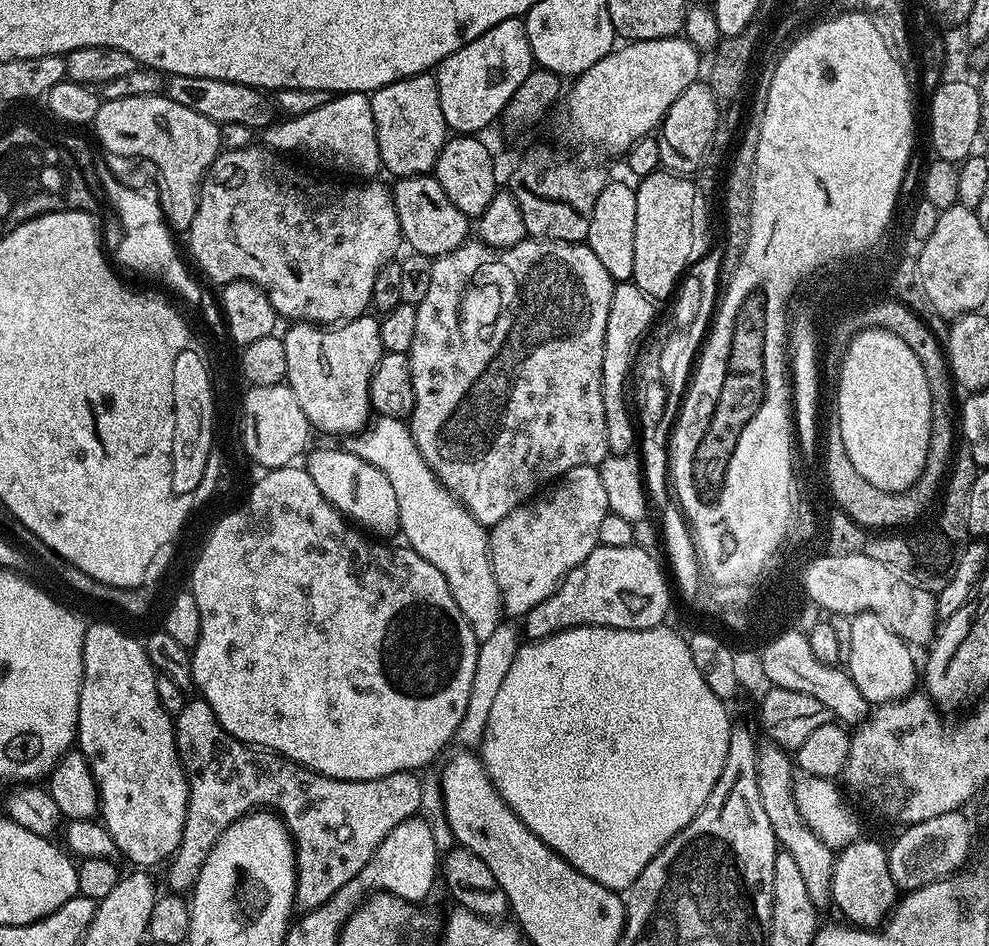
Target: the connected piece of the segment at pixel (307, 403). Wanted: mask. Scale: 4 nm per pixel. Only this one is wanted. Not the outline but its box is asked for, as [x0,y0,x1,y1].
[282,314,385,438]

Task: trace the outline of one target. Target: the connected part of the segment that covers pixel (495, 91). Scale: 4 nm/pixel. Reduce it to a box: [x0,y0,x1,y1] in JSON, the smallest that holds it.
[434,19,534,134]

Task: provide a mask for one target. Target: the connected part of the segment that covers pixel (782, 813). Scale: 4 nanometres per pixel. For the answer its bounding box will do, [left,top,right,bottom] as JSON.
[756,738,837,910]

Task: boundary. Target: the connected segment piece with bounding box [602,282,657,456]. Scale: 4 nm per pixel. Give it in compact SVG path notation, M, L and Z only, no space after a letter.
M620 282L612 289L610 318L606 318L606 338L602 350L602 406L606 410L606 438L608 450L613 456L627 456L638 440L638 428L634 416L628 413L630 400L624 397L624 387L636 360L636 351L656 316L657 305L638 286L631 282Z

